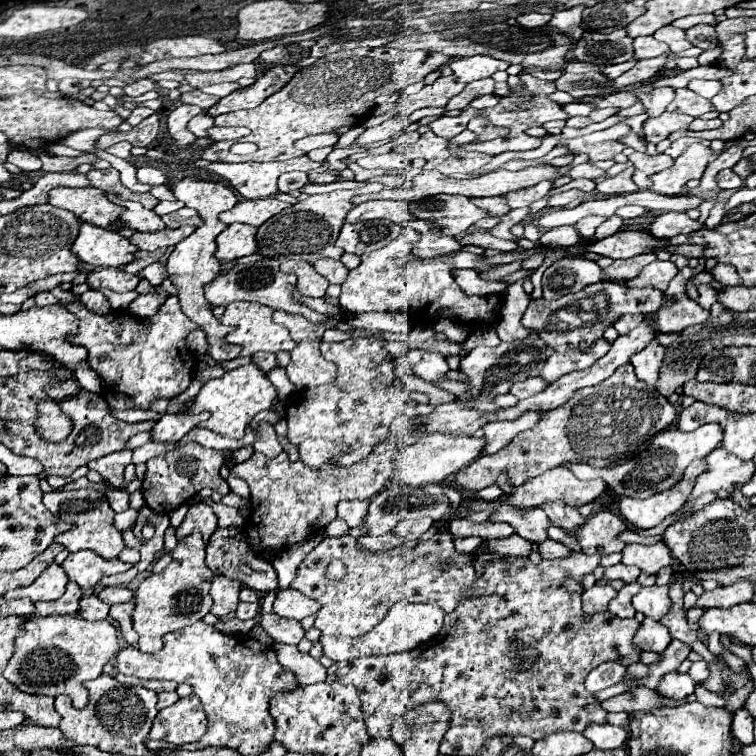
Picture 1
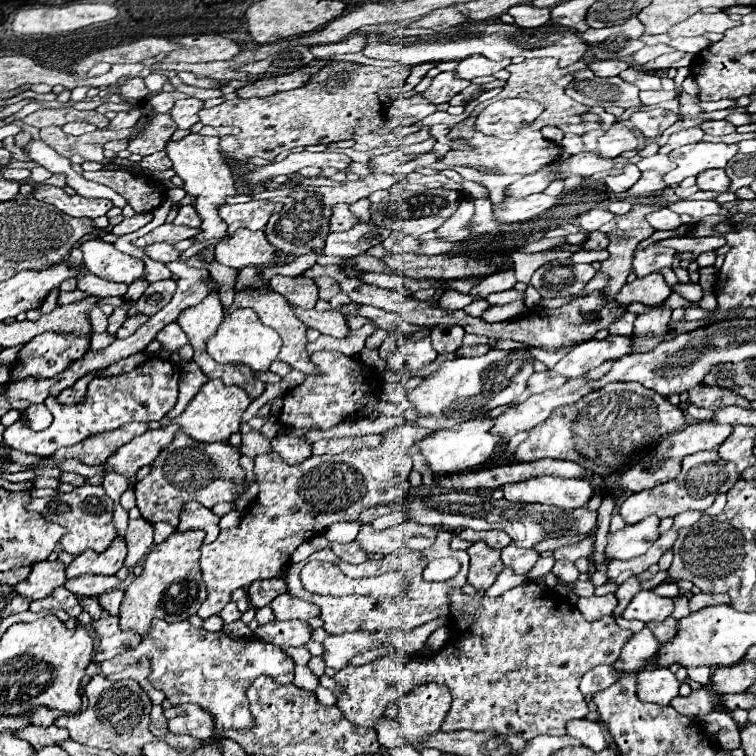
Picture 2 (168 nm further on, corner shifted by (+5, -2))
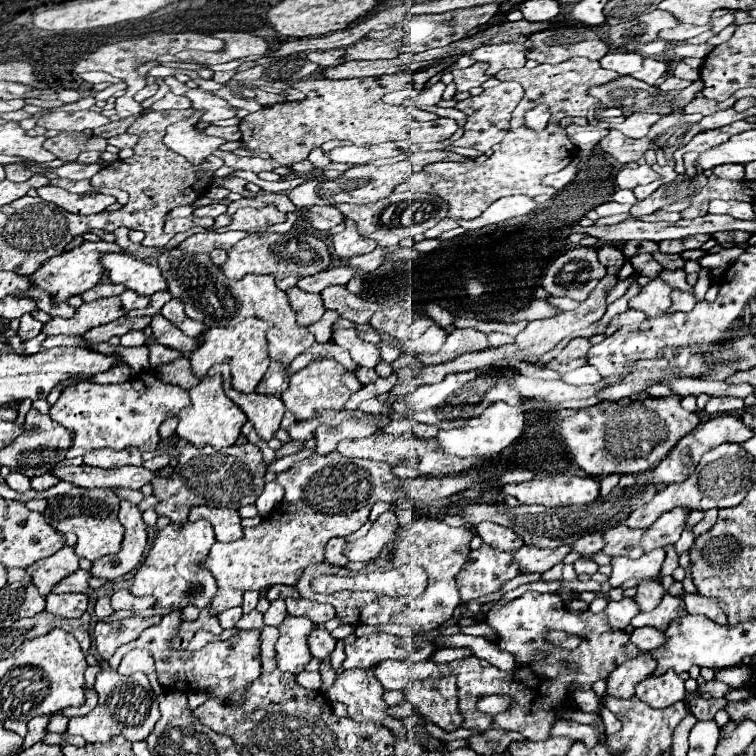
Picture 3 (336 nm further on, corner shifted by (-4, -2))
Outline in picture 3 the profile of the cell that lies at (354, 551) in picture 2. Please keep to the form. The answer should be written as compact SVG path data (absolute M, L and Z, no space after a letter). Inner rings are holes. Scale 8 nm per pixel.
M333 538L325 544L325 558L329 564L347 564L347 556L343 554L343 538Z

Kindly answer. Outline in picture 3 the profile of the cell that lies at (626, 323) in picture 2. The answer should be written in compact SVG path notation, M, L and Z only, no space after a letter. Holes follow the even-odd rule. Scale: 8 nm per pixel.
M628 309L627 311L616 315L610 322L610 325L625 326L631 324L637 324L637 322L643 322L647 316L641 311Z

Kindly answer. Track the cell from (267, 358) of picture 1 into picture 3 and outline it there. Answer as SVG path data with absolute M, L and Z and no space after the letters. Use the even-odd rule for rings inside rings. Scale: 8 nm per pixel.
M271 362L267 374L263 376L263 380L257 386L257 392L259 394L277 394L279 396L287 388L287 378L289 378L287 364Z

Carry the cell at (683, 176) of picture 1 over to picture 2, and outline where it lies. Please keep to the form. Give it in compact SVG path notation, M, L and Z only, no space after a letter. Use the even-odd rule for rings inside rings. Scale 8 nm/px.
M698 142L672 150L678 154L678 166L664 176L666 186L676 186L688 176L698 176L710 168L724 168L726 162L736 154L736 144L716 144L716 142Z

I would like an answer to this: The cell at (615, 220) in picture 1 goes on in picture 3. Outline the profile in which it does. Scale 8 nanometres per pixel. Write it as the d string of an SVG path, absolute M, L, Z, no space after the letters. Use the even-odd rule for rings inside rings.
M603 244L599 248L599 258L601 258L601 264L607 268L607 274L611 274L611 276L617 276L621 266L627 262L623 252L611 244Z

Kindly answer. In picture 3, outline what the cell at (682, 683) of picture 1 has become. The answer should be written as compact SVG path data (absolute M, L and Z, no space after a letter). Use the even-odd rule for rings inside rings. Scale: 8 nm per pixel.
M665 672L661 676L649 676L639 682L635 696L653 708L665 708L669 704L685 700L685 686L679 674Z

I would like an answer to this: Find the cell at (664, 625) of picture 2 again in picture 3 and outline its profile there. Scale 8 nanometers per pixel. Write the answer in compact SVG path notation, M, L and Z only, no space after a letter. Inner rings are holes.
M637 628L637 630L631 632L629 640L639 648L639 652L647 652L647 650L653 650L659 644L663 644L665 634L655 630L655 628Z

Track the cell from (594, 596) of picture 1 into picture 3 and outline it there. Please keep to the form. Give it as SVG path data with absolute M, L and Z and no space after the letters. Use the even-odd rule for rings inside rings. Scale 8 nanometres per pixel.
M623 598L621 602L609 602L609 606L605 608L605 614L609 616L609 624L617 630L625 630L631 622L631 618L635 618L639 614L637 602L631 598Z

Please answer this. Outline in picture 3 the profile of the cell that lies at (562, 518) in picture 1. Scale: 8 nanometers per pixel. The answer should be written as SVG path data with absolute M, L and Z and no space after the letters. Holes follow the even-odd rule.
M639 474L635 486L629 488L621 488L615 486L611 490L611 494L607 496L599 496L593 504L587 506L565 506L565 508L545 508L545 506L517 506L517 508L509 508L505 504L465 504L463 506L463 518L475 526L483 520L495 522L495 524L503 524L507 528L511 528L517 536L521 536L525 540L527 546L537 546L537 548L557 548L563 544L573 544L573 540L585 536L585 532L605 532L615 524L623 524L627 520L627 516L641 508L643 504L647 504L651 500L651 496L655 496L663 486L653 484L649 486L649 476L647 474Z

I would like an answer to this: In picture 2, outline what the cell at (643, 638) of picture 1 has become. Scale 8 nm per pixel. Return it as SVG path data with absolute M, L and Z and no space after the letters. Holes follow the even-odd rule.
M642 628L640 632L636 632L628 644L624 644L620 658L614 662L614 668L620 674L628 674L638 670L650 656L654 656L660 650L660 640L656 640L656 636L652 636L650 628Z

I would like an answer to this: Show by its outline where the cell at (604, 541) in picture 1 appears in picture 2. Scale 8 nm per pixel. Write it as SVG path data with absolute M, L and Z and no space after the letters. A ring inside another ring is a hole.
M648 516L646 520L642 520L638 524L610 532L606 538L604 556L608 560L612 560L612 558L630 560L630 558L644 554L658 538L658 524L660 524L660 518Z

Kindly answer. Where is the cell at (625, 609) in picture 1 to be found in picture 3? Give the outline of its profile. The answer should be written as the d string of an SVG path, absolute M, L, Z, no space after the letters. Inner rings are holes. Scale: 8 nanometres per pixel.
M643 580L637 584L637 596L635 602L641 606L641 610L653 610L661 602L661 596L665 596L665 588L659 580Z

